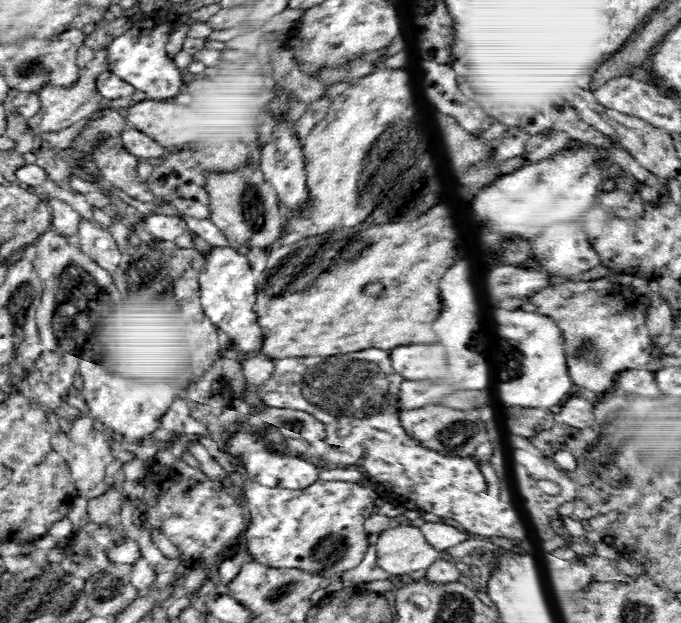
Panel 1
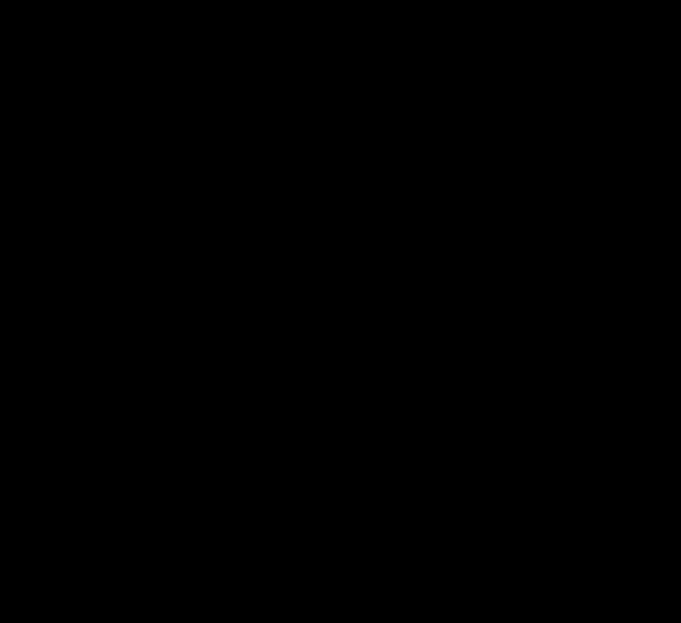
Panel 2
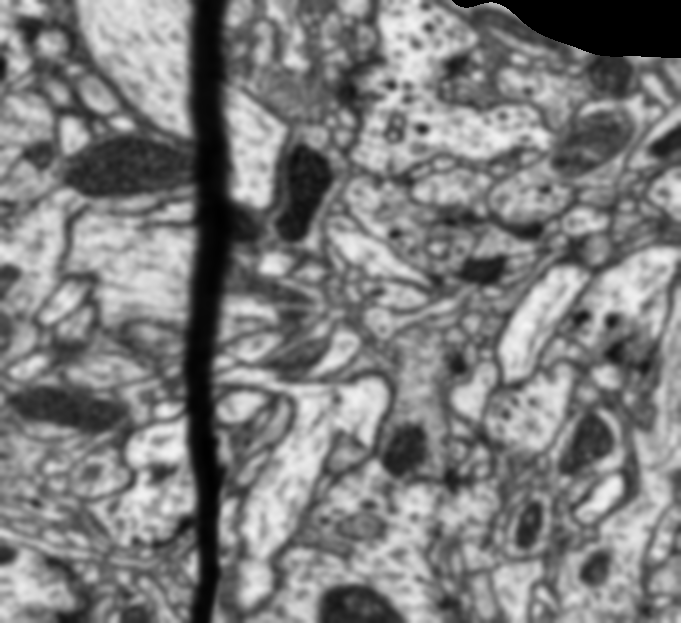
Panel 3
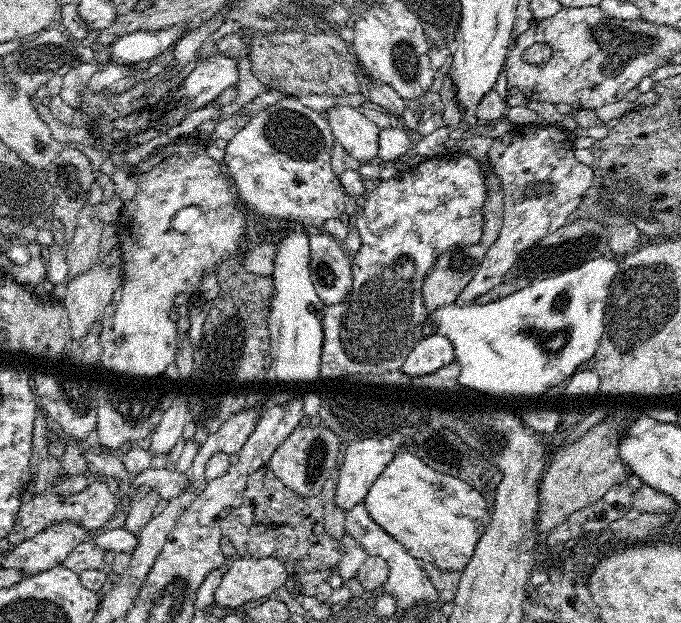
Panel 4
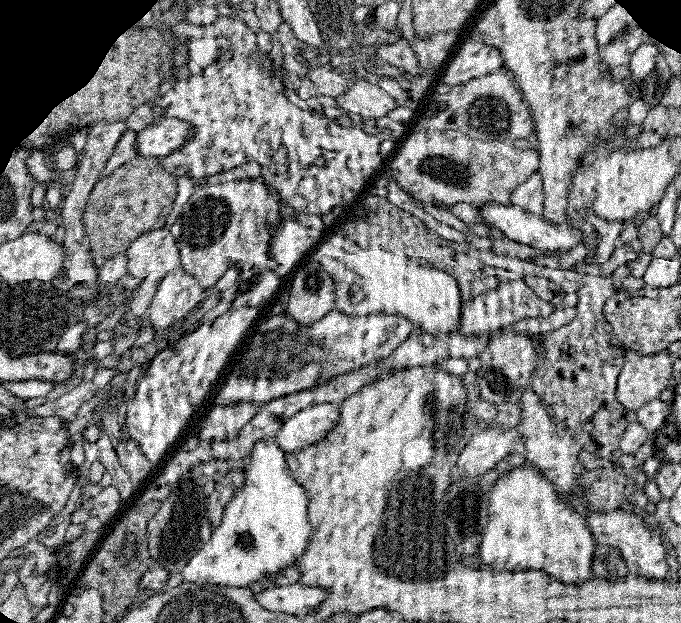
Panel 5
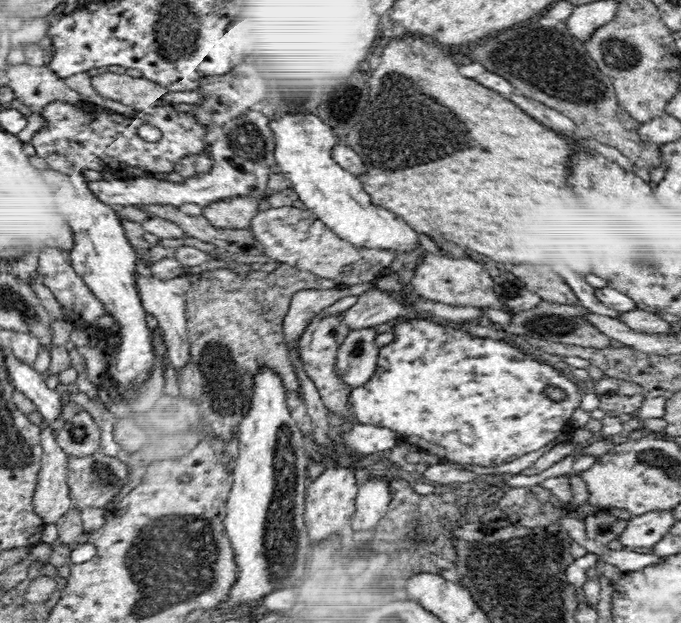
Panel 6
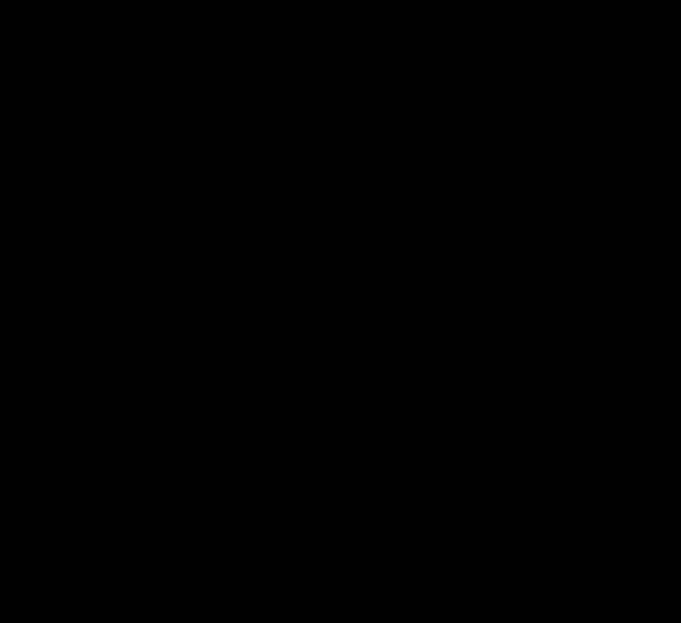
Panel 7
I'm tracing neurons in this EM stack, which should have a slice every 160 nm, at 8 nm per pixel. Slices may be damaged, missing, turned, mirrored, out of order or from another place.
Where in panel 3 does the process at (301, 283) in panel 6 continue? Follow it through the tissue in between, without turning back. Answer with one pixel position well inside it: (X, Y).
(415, 437)

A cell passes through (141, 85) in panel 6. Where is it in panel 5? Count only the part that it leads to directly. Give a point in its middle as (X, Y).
(643, 377)

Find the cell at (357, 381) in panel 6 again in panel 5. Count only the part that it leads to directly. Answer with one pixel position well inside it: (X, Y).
(252, 286)

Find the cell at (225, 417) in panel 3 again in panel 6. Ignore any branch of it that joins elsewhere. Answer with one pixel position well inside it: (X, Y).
(372, 309)

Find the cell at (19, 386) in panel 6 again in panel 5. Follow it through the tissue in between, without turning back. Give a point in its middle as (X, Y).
(467, 60)

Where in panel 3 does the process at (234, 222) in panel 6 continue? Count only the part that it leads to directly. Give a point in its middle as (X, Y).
(396, 295)

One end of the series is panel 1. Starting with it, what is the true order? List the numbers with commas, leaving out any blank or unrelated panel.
1, 4, 5, 3, 6

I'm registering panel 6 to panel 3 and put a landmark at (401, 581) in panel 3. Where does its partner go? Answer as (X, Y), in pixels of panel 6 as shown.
(142, 506)

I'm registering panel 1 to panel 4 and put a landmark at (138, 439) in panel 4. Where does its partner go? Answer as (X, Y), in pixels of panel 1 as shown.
(79, 262)

